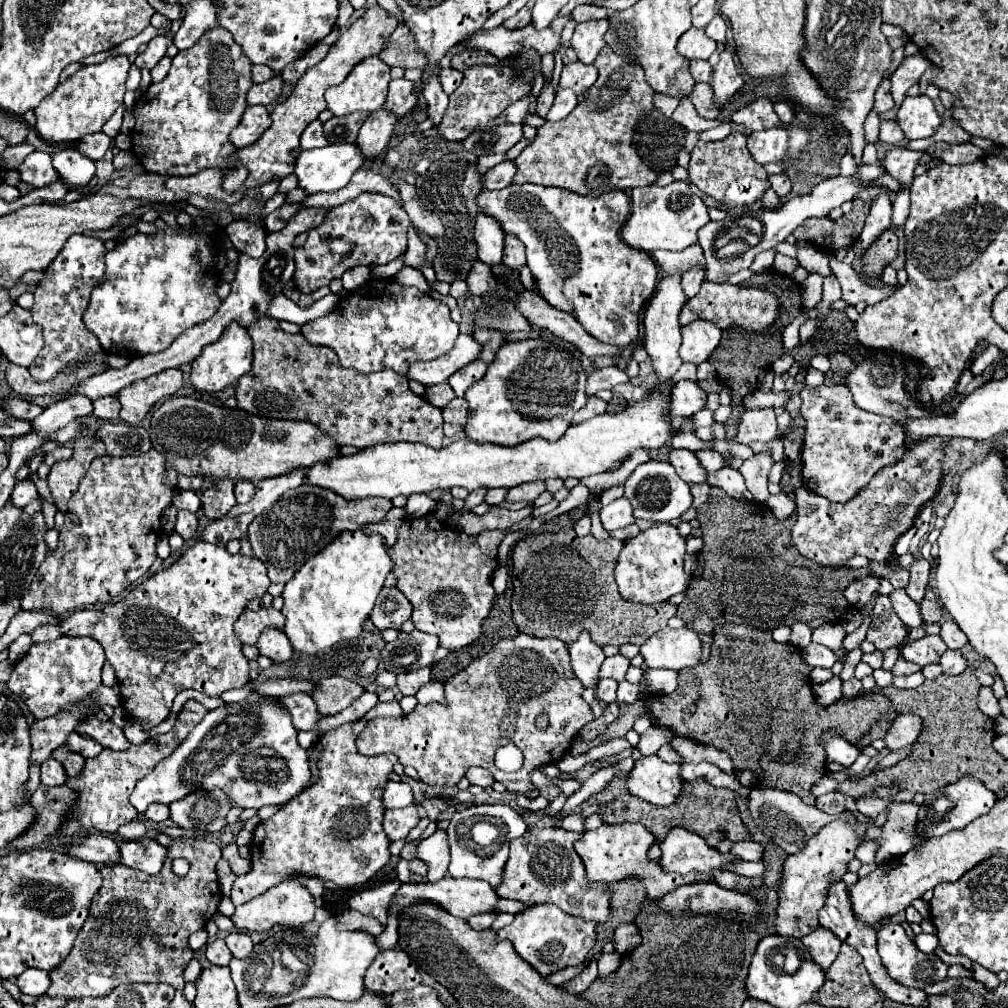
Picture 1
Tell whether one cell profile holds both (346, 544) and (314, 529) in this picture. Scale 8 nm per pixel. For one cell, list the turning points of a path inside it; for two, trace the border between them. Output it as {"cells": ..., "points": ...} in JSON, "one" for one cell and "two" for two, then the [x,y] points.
{"cells":"two","points":[[291,579],[309,559],[317,556],[317,553],[320,553],[329,543],[336,540],[342,532],[353,532],[355,529],[360,529],[364,526]]}

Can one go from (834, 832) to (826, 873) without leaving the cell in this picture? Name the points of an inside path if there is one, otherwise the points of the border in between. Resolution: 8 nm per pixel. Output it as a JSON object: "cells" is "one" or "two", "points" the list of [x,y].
{"cells":"one","points":[[826,853]]}

